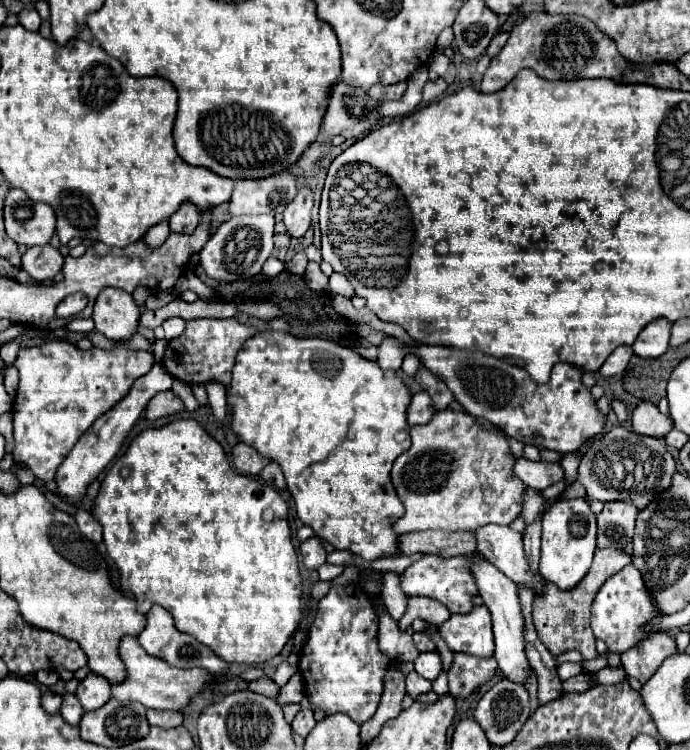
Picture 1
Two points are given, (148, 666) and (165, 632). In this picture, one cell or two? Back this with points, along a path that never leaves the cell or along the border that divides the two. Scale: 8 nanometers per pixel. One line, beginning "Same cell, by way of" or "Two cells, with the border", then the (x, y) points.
Two cells, with the border (137, 638), (147, 653), (150, 653), (153, 657), (160, 657), (173, 667), (179, 667), (179, 669), (198, 667), (208, 669), (213, 675)

